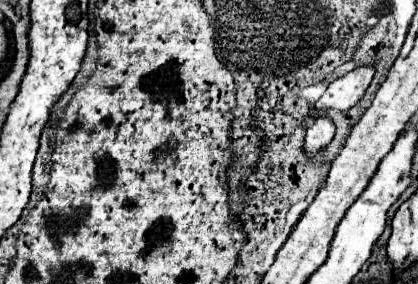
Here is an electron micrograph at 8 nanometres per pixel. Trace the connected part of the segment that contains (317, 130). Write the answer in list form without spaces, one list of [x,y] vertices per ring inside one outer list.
[[[319,116],[309,128],[307,128],[307,148],[305,154],[313,158],[319,154],[335,136],[335,126],[327,116]]]

